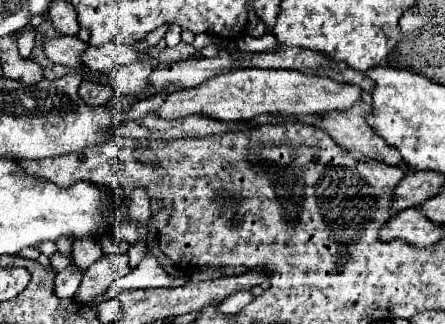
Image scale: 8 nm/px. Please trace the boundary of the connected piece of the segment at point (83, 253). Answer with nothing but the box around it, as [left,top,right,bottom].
[73,239,101,269]

